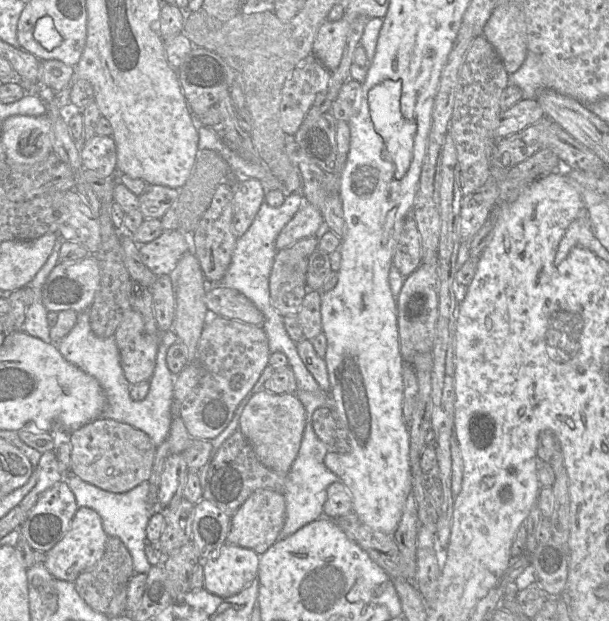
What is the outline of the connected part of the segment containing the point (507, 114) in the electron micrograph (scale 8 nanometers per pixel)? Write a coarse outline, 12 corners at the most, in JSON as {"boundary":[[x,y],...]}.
{"boundary":[[521,99],[502,112],[498,140],[544,117],[536,99]]}

